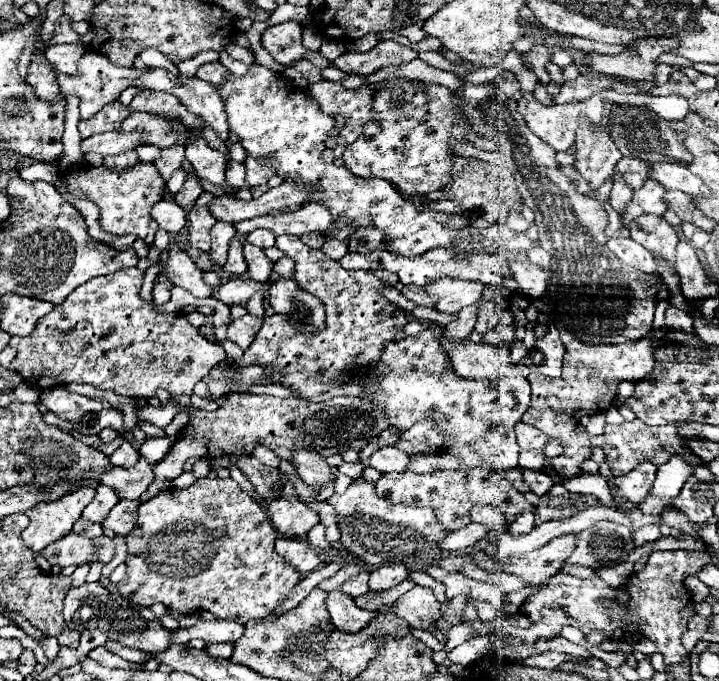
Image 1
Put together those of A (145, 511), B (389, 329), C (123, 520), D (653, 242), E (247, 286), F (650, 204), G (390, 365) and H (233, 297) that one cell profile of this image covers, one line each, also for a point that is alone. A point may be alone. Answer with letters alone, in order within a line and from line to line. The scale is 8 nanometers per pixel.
A
B
C
D
E H
F
G

